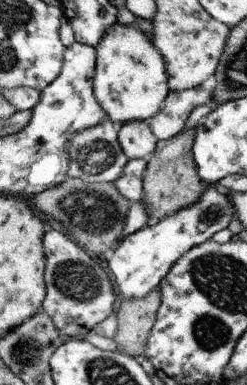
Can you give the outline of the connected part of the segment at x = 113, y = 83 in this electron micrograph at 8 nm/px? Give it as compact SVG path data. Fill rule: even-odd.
M116 22L96 45L97 60L93 77L93 92L96 101L102 106L112 123L120 127L123 123L148 120L155 116L164 105L170 89L167 84L168 74L164 65L164 58L153 44L153 41L142 32L139 24L126 26Z

